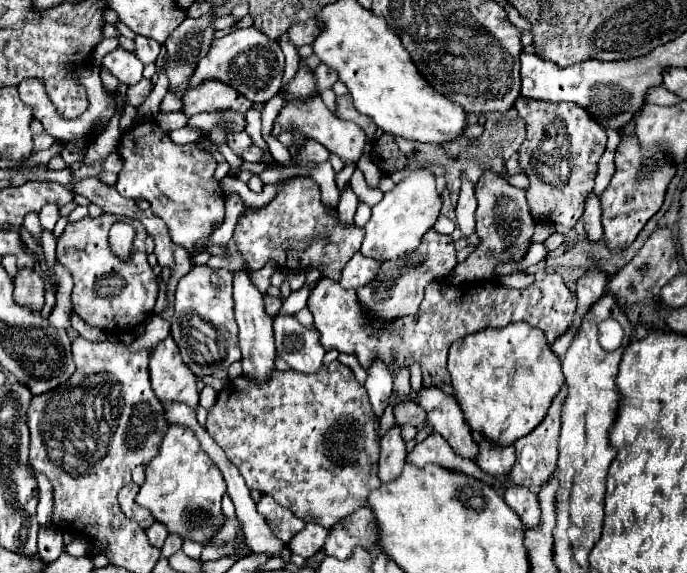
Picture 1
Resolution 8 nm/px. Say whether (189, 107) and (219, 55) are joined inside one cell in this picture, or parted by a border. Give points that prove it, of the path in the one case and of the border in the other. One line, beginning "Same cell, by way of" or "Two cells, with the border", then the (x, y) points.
Two cells, with the border (184, 92), (189, 92), (192, 88), (197, 88), (200, 84), (207, 81), (218, 81), (219, 83), (227, 84), (227, 87), (234, 88), (242, 96)

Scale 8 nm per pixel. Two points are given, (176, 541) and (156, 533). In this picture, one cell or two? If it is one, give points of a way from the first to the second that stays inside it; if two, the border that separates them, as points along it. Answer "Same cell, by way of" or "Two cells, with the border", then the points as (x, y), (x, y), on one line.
Two cells, with the border (160, 549), (164, 545), (165, 539), (169, 536), (169, 534)

